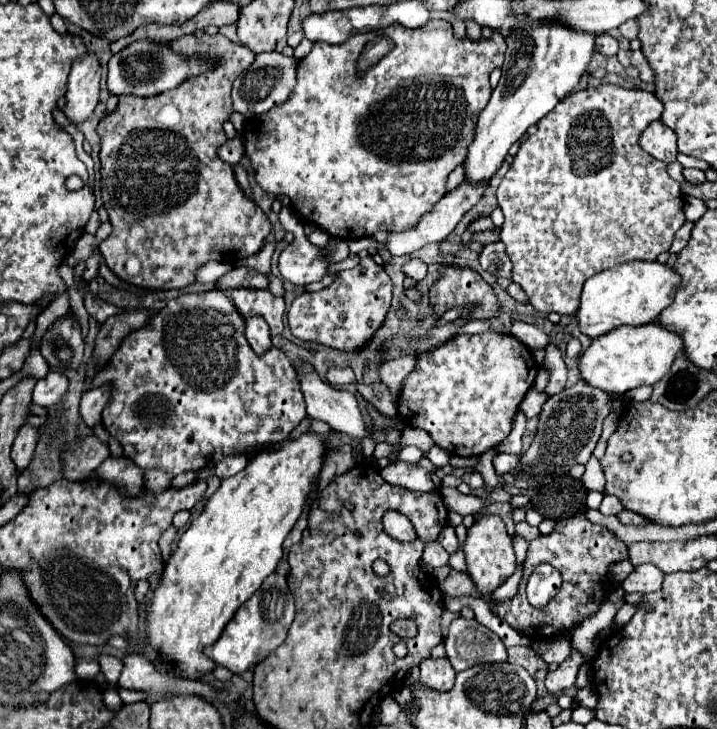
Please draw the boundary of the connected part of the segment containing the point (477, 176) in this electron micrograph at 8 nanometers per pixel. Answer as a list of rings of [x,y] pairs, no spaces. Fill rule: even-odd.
[[[533,23],[530,29],[505,39],[507,53],[501,69],[499,85],[493,89],[491,101],[479,113],[473,143],[463,161],[465,181],[485,185],[503,165],[509,147],[519,141],[525,131],[545,117],[555,105],[575,91],[579,79],[587,73],[595,49],[595,35],[575,33],[559,23]]]

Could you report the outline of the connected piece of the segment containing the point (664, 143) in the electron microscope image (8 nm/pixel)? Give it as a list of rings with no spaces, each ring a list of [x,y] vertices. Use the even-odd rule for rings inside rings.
[[[661,121],[651,123],[643,131],[643,135],[639,139],[639,145],[651,157],[655,157],[655,159],[659,159],[663,163],[673,163],[677,153],[679,153],[677,151],[677,137],[675,137],[675,133],[669,127],[665,127]]]

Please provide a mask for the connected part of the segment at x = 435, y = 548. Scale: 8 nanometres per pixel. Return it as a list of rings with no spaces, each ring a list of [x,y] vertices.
[[[431,541],[431,543],[425,545],[423,561],[425,561],[427,565],[431,565],[433,569],[437,569],[437,567],[441,567],[441,565],[447,565],[449,555],[447,555],[447,551],[445,551],[437,541]]]

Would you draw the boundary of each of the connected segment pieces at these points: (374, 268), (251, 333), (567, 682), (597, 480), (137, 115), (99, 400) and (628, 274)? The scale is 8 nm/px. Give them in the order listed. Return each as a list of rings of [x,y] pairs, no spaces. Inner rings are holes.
[[[371,257],[349,271],[339,271],[335,281],[315,293],[299,295],[287,313],[287,323],[297,339],[313,341],[345,353],[361,351],[383,325],[391,305],[391,279]]]
[[[261,317],[247,319],[247,333],[245,335],[247,335],[251,349],[257,355],[263,355],[267,349],[271,349],[271,335],[269,335],[269,329]]]
[[[577,649],[571,651],[571,657],[565,659],[555,671],[549,671],[547,673],[547,679],[545,679],[545,685],[549,689],[549,693],[563,693],[563,689],[575,685],[575,675],[579,671],[579,667],[585,663],[585,655]]]
[[[591,457],[589,461],[587,461],[587,465],[585,465],[585,473],[583,473],[583,479],[581,479],[585,485],[589,485],[589,487],[599,487],[599,485],[603,485],[605,481],[603,481],[603,473],[601,473],[601,465],[599,465],[599,461],[595,459],[595,457]]]
[[[217,33],[217,35],[201,35],[201,37],[197,37],[197,35],[185,35],[185,37],[181,37],[181,39],[171,41],[169,45],[171,45],[173,51],[183,53],[183,55],[209,53],[209,55],[213,55],[213,57],[219,57],[219,65],[217,65],[215,69],[211,69],[211,71],[199,75],[199,77],[191,77],[191,79],[183,81],[177,89],[165,91],[165,93],[161,93],[161,95],[157,95],[157,97],[133,97],[133,95],[123,95],[123,97],[119,97],[119,105],[117,105],[115,113],[111,113],[111,115],[107,115],[105,119],[101,119],[101,123],[99,123],[99,127],[97,127],[97,133],[99,133],[99,137],[101,137],[101,153],[99,153],[99,157],[101,157],[101,197],[103,197],[103,205],[105,205],[107,213],[109,213],[109,221],[111,221],[111,225],[113,225],[113,233],[111,233],[105,241],[99,243],[99,251],[101,251],[103,259],[105,259],[105,265],[107,265],[119,279],[123,279],[123,281],[127,281],[127,283],[131,283],[131,285],[143,287],[143,289],[181,289],[181,287],[187,287],[187,285],[191,285],[191,283],[195,281],[195,271],[197,271],[197,267],[201,267],[201,265],[207,263],[207,261],[237,263],[239,259],[251,257],[251,255],[255,255],[255,253],[263,247],[265,237],[267,237],[269,231],[271,231],[271,223],[269,223],[269,219],[265,217],[265,213],[263,213],[251,199],[247,199],[247,197],[243,195],[243,191],[239,189],[239,185],[237,185],[237,181],[235,181],[235,175],[233,175],[233,171],[231,171],[231,165],[223,163],[223,161],[217,159],[217,155],[215,155],[215,149],[217,149],[221,143],[227,141],[225,131],[223,131],[223,121],[227,121],[229,115],[233,113],[233,109],[231,109],[231,85],[233,85],[235,77],[237,77],[239,73],[243,73],[243,71],[251,65],[251,61],[255,59],[255,55],[253,55],[247,47],[235,45],[235,43],[231,43],[227,37],[223,37],[223,35],[219,35],[219,33]],[[133,255],[141,261],[141,271],[139,271],[135,277],[131,277],[131,275],[125,273],[125,261],[127,261],[129,257],[133,257]]]
[[[97,387],[93,391],[87,391],[81,397],[79,413],[81,413],[87,427],[93,427],[93,425],[97,425],[101,421],[101,411],[103,411],[103,405],[107,405],[109,395],[111,393],[107,393],[107,387]]]
[[[633,261],[633,263],[621,263],[613,269],[601,271],[585,281],[583,293],[581,293],[581,305],[575,313],[575,319],[579,323],[579,329],[583,335],[595,339],[599,335],[605,335],[621,325],[647,325],[657,319],[657,315],[671,305],[675,291],[679,289],[679,275],[657,261],[645,263],[645,261]]]

